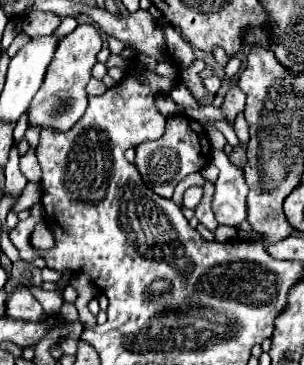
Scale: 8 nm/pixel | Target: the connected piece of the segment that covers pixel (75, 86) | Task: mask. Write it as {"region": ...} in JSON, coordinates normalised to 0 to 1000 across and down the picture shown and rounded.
{"region":[[[257,68],[230,96],[191,112],[178,156],[158,178],[145,227],[132,249],[112,260],[99,299],[92,299],[92,342],[132,353],[178,353],[178,359],[224,359],[283,304],[283,233],[296,222],[296,189],[316,173],[316,151],[336,129],[336,107],[316,74],[303,68]]]}

